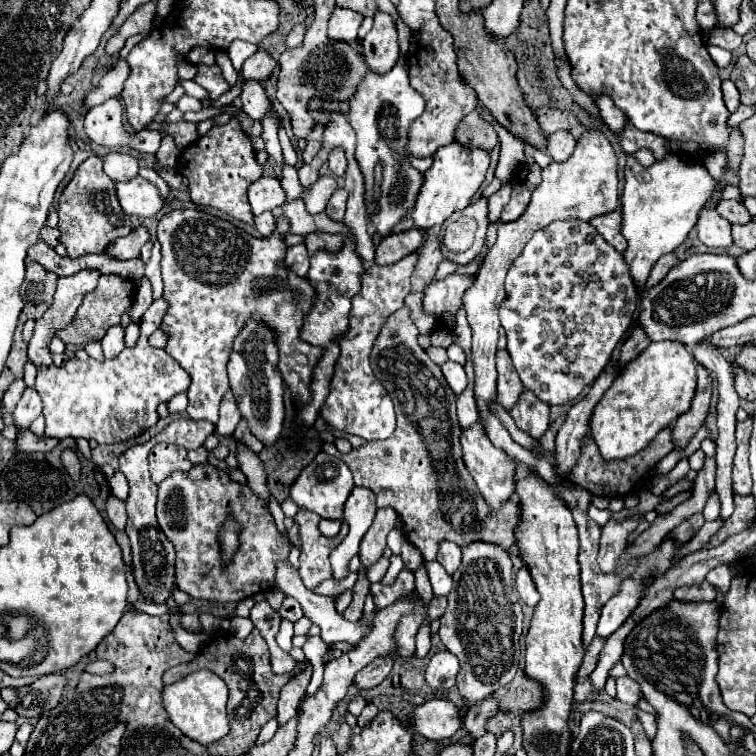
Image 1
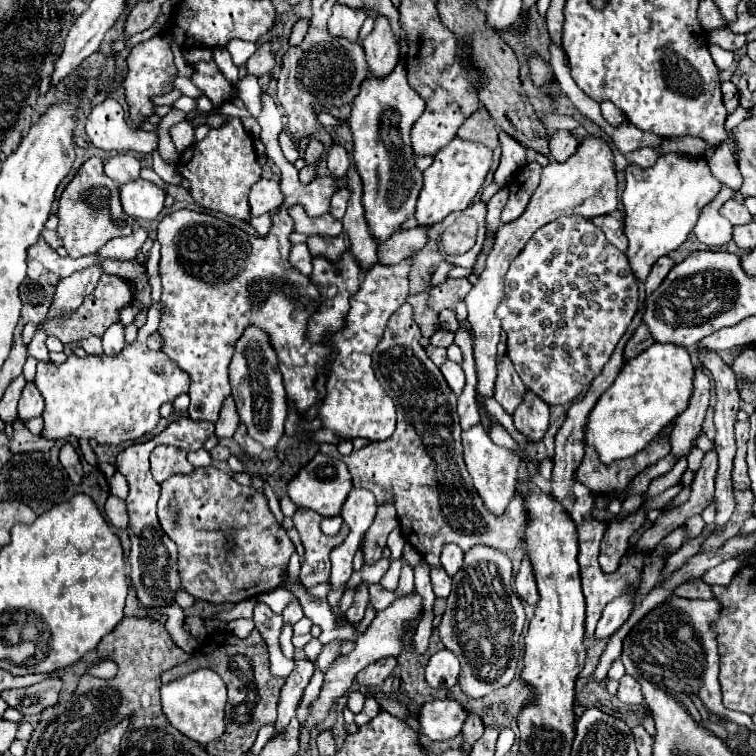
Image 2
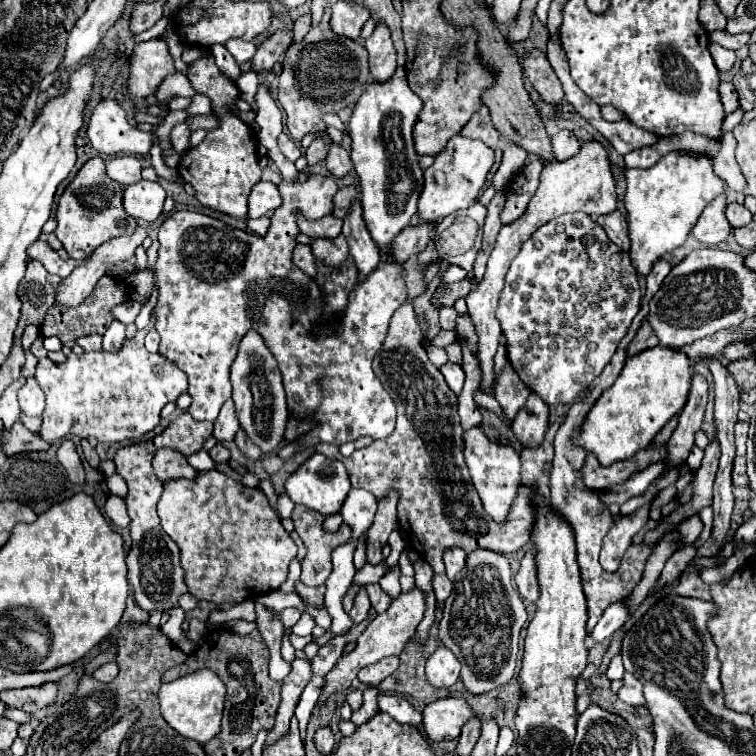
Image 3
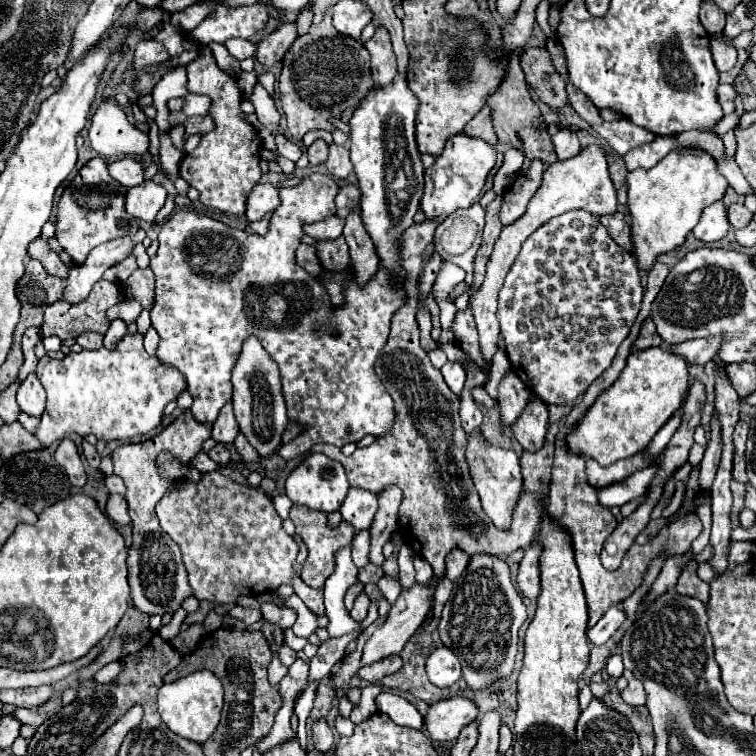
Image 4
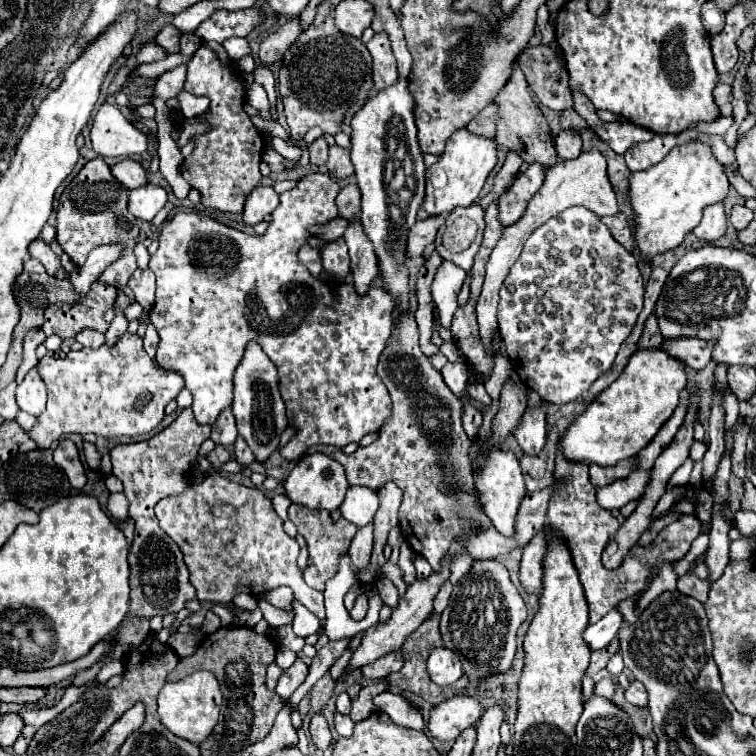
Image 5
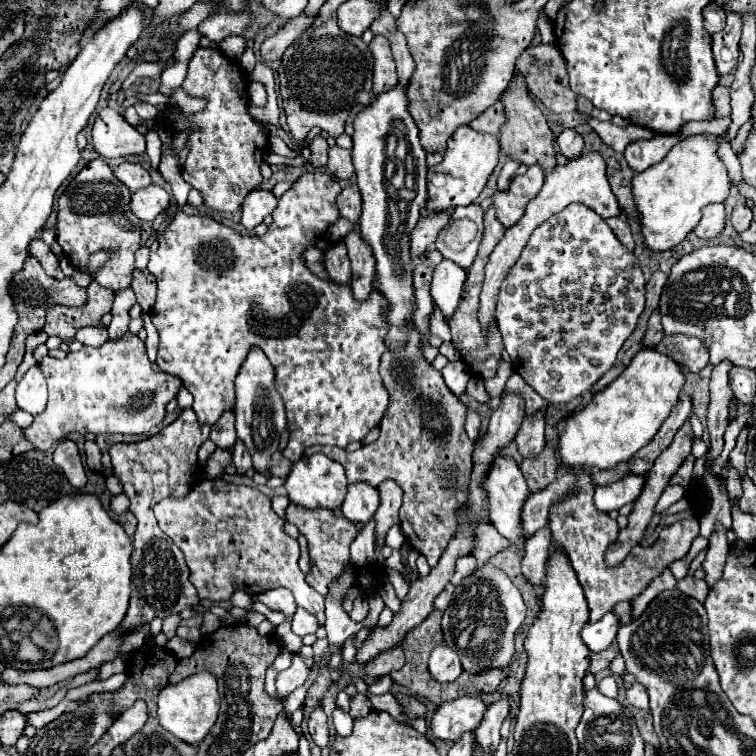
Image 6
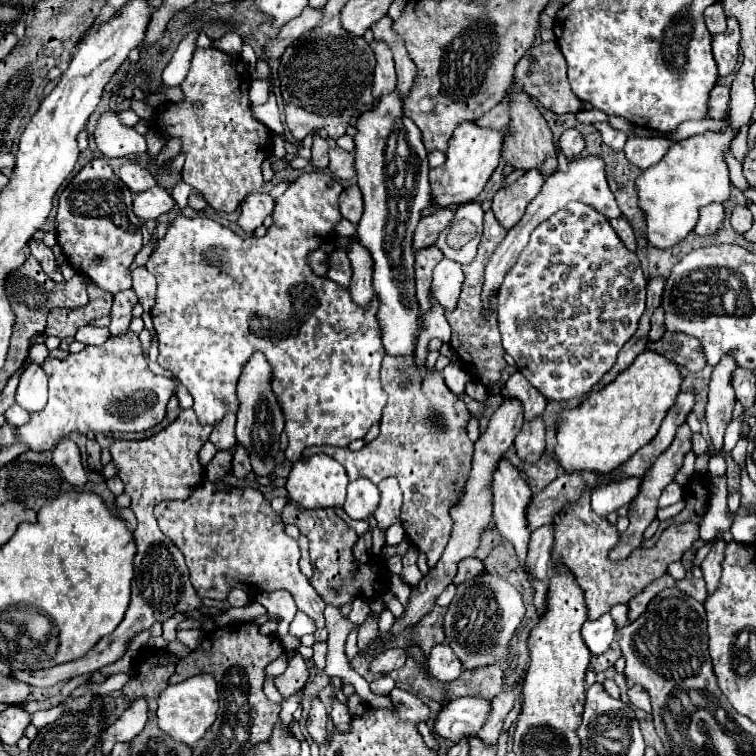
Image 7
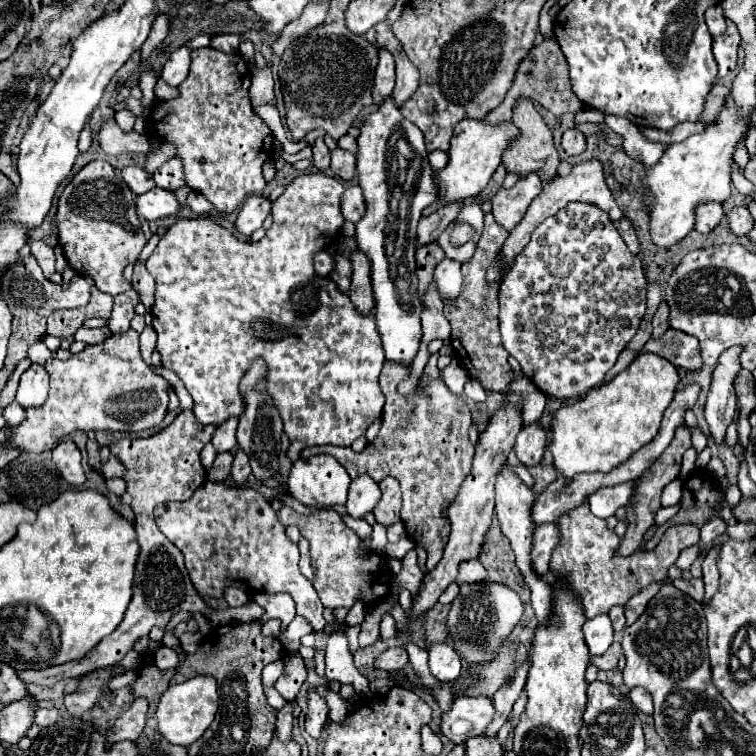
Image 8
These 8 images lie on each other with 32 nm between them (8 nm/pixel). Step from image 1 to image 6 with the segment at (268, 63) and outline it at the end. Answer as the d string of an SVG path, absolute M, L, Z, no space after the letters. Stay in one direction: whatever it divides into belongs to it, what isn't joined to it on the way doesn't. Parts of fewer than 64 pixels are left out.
M296 16L292 20L288 20L274 36L266 38L260 46L260 58L264 62L274 62L280 60L284 50L304 32L304 28L310 28L310 24L314 24L316 18L308 18L308 16Z

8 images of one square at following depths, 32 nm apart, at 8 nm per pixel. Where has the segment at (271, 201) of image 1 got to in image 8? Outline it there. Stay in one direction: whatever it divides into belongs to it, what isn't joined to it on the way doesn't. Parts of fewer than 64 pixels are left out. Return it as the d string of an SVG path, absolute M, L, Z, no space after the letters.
M260 194L248 196L244 206L238 212L236 228L244 236L250 236L254 230L258 230L262 226L264 218L270 214L270 210L272 210L272 202L266 196L260 196Z

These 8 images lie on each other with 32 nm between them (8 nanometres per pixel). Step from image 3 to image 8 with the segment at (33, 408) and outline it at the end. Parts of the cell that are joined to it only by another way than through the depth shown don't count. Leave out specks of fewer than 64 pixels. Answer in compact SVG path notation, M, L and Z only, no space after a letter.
M32 364L20 378L16 402L22 408L40 408L48 396L48 376L44 366Z

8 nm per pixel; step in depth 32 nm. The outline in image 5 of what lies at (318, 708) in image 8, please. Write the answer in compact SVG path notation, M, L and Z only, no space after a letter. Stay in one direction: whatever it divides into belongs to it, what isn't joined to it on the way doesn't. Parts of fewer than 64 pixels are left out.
M316 714L310 722L310 734L312 734L312 742L316 744L316 748L326 750L332 744L332 732L326 724L326 718L322 714Z

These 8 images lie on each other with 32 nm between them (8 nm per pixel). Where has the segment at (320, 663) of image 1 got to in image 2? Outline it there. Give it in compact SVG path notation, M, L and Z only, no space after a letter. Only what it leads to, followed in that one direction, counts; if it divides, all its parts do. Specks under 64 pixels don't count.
M312 638L312 640L304 646L306 658L308 658L310 662L314 662L314 664L316 664L316 658L318 658L318 654L322 652L322 648L324 648L324 644L322 644L318 638Z

